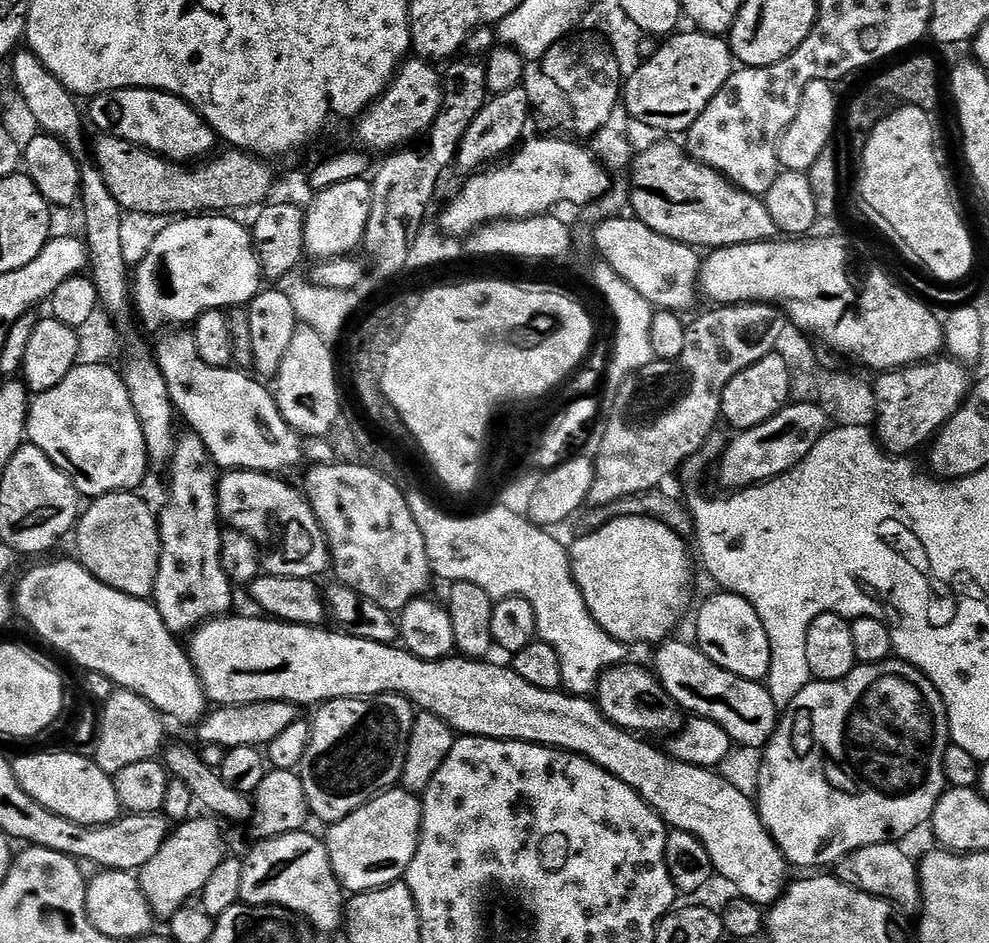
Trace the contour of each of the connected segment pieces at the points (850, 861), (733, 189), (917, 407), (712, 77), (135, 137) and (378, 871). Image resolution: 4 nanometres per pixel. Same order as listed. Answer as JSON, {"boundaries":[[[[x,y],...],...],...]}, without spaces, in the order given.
{"boundaries":[[[[889,842],[854,850],[836,861],[834,874],[842,882],[846,882],[866,894],[876,896],[879,900],[889,900],[900,909],[901,913],[919,913],[922,901],[918,864],[915,859],[912,861],[900,847],[899,843]]],[[[659,140],[633,159],[628,177],[631,182],[629,207],[635,219],[649,226],[655,233],[679,244],[690,245],[697,250],[711,250],[730,245],[760,243],[775,239],[779,233],[761,197],[750,195],[728,177],[693,159],[681,145],[679,147],[672,142]]],[[[951,358],[940,359],[881,372],[875,377],[877,414],[874,435],[889,456],[908,458],[915,448],[924,443],[927,445],[964,403],[970,391],[965,365]]],[[[691,30],[677,31],[661,43],[658,54],[643,61],[641,68],[633,77],[626,80],[622,88],[622,104],[628,109],[631,119],[654,127],[660,134],[666,132],[687,133],[693,122],[710,106],[710,102],[722,90],[722,86],[734,71],[734,57],[727,39],[713,36],[707,32]]],[[[119,88],[104,92],[101,96],[91,97],[90,104],[92,104],[92,120],[100,127],[101,133],[117,136],[140,148],[147,148],[148,151],[164,157],[165,160],[173,162],[196,160],[218,144],[218,137],[207,120],[191,104],[187,104],[178,96],[171,96],[168,92],[157,92],[154,88]]],[[[397,786],[389,791],[381,792],[368,804],[363,804],[346,818],[335,821],[326,835],[328,857],[332,863],[334,874],[340,879],[341,888],[349,893],[372,892],[375,888],[385,888],[387,884],[395,884],[407,873],[410,862],[416,853],[420,841],[420,821],[422,804],[413,793]]]]}

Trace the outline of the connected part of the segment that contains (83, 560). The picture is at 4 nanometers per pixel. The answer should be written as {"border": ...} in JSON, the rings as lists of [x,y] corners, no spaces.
{"border":[[[135,491],[111,492],[105,496],[97,496],[91,501],[92,504],[83,509],[79,514],[78,523],[74,528],[76,536],[76,548],[80,551],[79,563],[98,582],[110,586],[127,596],[133,596],[139,600],[146,600],[151,597],[154,590],[154,582],[158,578],[158,566],[160,565],[160,521],[157,513],[143,500],[136,496]]]}

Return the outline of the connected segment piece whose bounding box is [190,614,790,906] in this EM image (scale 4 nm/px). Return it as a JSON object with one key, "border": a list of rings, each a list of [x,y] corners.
{"border":[[[229,614],[223,618],[217,618],[207,621],[195,631],[191,637],[192,648],[190,644],[190,655],[192,665],[195,666],[196,672],[200,676],[200,685],[204,687],[204,694],[209,701],[216,706],[231,706],[233,704],[261,704],[267,700],[284,700],[287,704],[303,706],[303,704],[312,704],[311,706],[319,706],[325,700],[346,700],[349,698],[367,698],[369,696],[383,696],[391,694],[394,696],[404,696],[407,700],[412,701],[413,705],[421,712],[429,712],[430,714],[438,714],[438,718],[442,718],[452,729],[457,733],[466,736],[485,736],[486,738],[494,738],[495,740],[525,740],[527,744],[543,744],[545,748],[559,748],[566,752],[574,752],[586,757],[588,760],[593,760],[600,768],[605,768],[610,774],[614,774],[614,778],[618,778],[622,782],[626,782],[626,786],[630,786],[636,793],[651,806],[655,812],[660,815],[661,820],[669,829],[678,832],[693,832],[695,836],[702,842],[702,846],[706,846],[706,854],[710,854],[712,859],[712,867],[715,875],[720,876],[724,880],[729,880],[734,887],[737,888],[739,895],[746,900],[753,900],[754,903],[761,906],[771,906],[784,895],[790,884],[788,871],[790,865],[784,859],[783,852],[780,847],[774,842],[774,838],[768,832],[767,826],[762,822],[760,817],[759,807],[750,797],[746,797],[741,791],[736,790],[734,786],[720,776],[719,772],[712,768],[700,768],[694,764],[678,761],[667,751],[655,748],[652,744],[647,744],[647,739],[641,738],[639,735],[633,734],[625,729],[619,728],[617,724],[611,724],[604,715],[600,713],[599,707],[591,699],[583,696],[574,696],[564,690],[544,690],[536,686],[530,686],[530,682],[526,682],[526,678],[522,678],[516,672],[512,671],[511,667],[500,664],[484,664],[480,658],[447,658],[444,660],[424,661],[420,657],[408,651],[404,646],[396,644],[379,644],[377,641],[370,641],[366,638],[360,638],[349,634],[347,631],[342,632],[327,632],[327,627],[319,626],[312,627],[310,625],[284,623],[283,620],[275,618],[261,618],[255,620],[252,616],[236,616],[237,614]]]}

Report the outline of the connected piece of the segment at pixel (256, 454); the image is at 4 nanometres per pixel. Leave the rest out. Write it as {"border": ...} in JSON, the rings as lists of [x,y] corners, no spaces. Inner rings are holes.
{"border":[[[172,326],[157,338],[154,343],[154,355],[158,362],[158,370],[162,370],[162,378],[166,378],[166,386],[170,390],[172,407],[176,409],[179,419],[188,423],[187,427],[195,436],[202,438],[206,450],[211,454],[217,469],[239,470],[241,472],[283,473],[283,468],[292,468],[300,460],[301,437],[282,418],[280,407],[276,405],[276,397],[268,392],[263,383],[255,375],[235,367],[215,368],[202,362],[202,354],[198,354],[198,342],[195,331],[184,326]]]}

